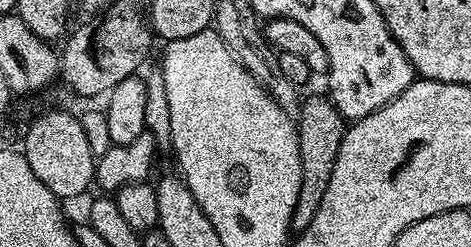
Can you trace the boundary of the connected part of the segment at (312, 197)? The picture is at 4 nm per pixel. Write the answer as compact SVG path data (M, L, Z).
M327 95L308 97L299 102L300 121L296 125L298 135L298 155L302 159L302 187L298 187L298 203L294 207L292 229L299 231L308 226L314 219L314 211L318 211L318 203L322 203L322 195L326 195L326 186L330 183L330 174L334 172L334 163L338 159L338 147L342 147L342 139L346 128L346 118L340 114L338 107Z

